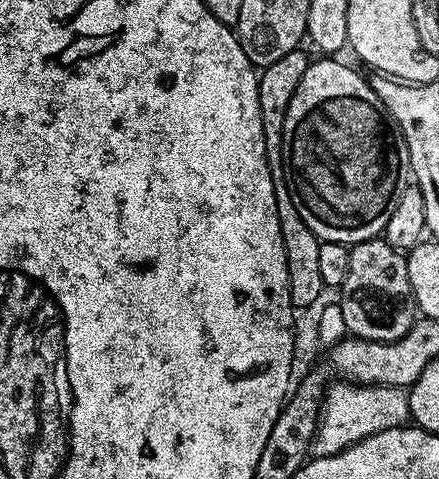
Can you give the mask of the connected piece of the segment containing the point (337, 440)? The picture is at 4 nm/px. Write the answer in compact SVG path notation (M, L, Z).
M336 382L324 393L320 409L320 422L310 449L313 457L329 456L346 450L370 434L382 430L398 428L409 423L408 393L402 388L386 388L382 384L357 384L355 382Z

